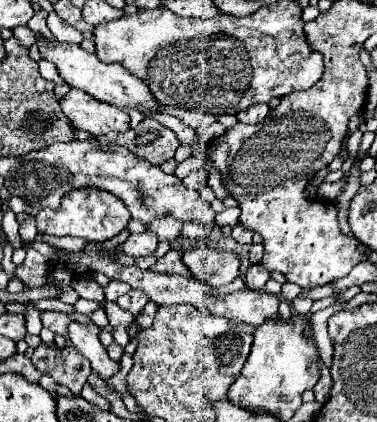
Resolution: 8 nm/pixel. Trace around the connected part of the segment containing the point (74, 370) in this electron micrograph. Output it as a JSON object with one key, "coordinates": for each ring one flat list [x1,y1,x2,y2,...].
{"coordinates":[[40,344,34,352,36,352,36,360,32,356,32,364,42,374,50,374,56,380,56,384,62,384,70,388,74,394,80,394,92,368,88,366,88,360,74,346,56,350,56,346,48,348]]}

